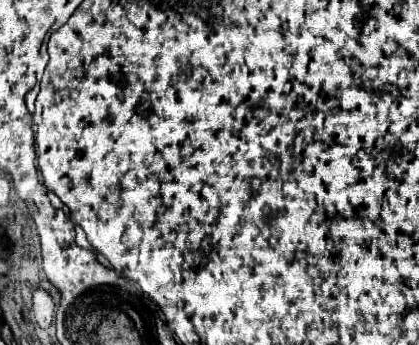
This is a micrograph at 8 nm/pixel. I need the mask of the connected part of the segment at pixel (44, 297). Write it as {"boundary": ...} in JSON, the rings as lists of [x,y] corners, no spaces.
{"boundary":[[[36,289],[34,291],[34,299],[32,299],[32,311],[34,311],[34,317],[36,317],[36,323],[42,327],[42,329],[48,329],[52,319],[54,319],[54,301],[52,297],[44,291],[44,289]]]}

